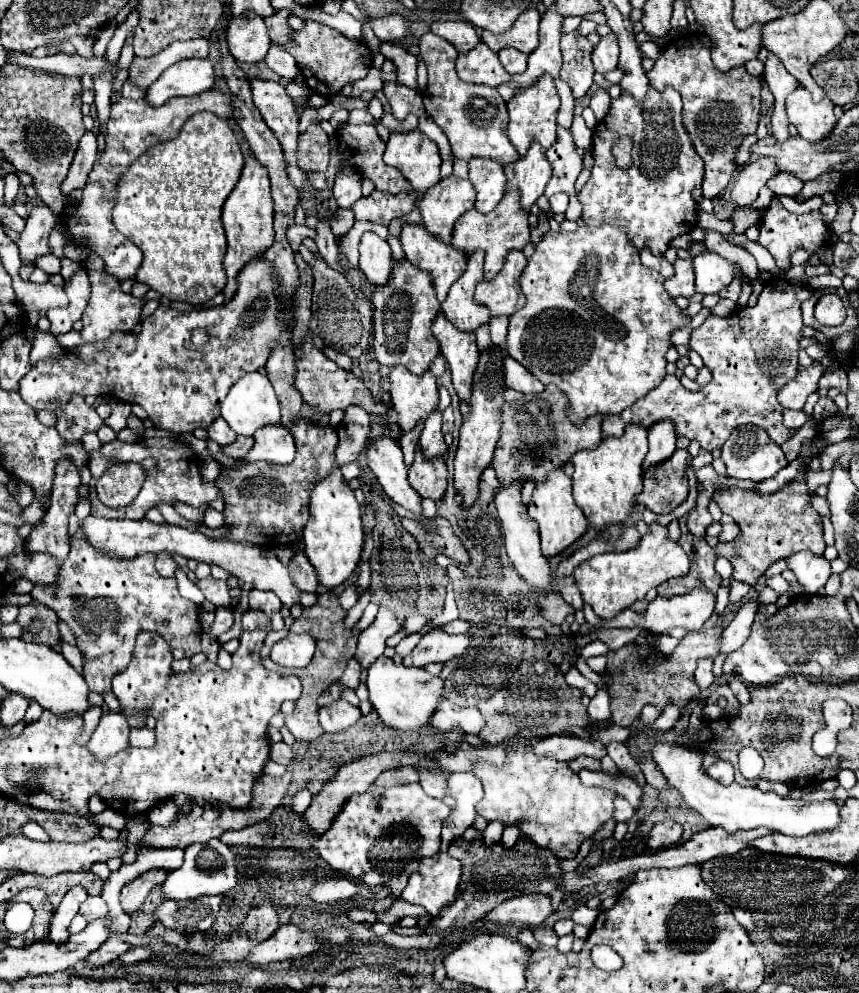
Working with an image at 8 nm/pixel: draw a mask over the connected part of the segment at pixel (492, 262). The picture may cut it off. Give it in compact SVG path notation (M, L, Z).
M509 191L501 199L501 203L487 215L479 215L475 209L467 211L467 215L463 215L459 223L455 223L451 247L459 249L467 257L473 255L475 251L483 251L485 253L485 281L491 281L501 271L507 253L515 249L523 249L529 243L527 217L529 215L523 215L523 209L519 207L519 195L515 195L515 191Z

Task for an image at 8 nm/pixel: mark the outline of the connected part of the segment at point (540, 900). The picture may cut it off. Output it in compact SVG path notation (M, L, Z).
M521 895L515 899L507 899L507 903L501 903L499 907L495 907L489 913L489 917L497 923L515 923L519 927L537 927L551 913L553 913L553 909L551 909L549 895Z

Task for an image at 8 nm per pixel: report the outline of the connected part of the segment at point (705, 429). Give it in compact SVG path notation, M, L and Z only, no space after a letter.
M771 279L765 283L755 307L739 307L737 315L707 317L701 327L691 333L689 347L701 355L705 367L711 369L711 381L697 392L687 391L675 375L666 375L659 389L649 391L639 403L619 415L603 417L603 437L621 437L629 423L651 425L669 419L677 437L697 441L701 449L715 451L731 435L731 429L743 423L753 423L767 431L777 443L785 443L795 435L795 429L783 425L783 407L777 399L781 387L797 375L799 369L799 339L803 321L799 317L801 301L813 295L807 285L795 285L787 279Z

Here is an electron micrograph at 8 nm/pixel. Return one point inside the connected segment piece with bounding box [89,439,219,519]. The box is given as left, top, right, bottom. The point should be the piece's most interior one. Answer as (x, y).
(172, 468)

